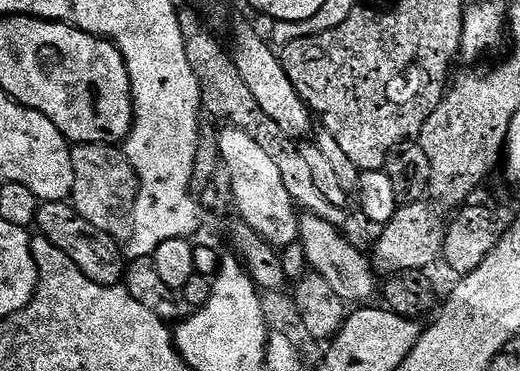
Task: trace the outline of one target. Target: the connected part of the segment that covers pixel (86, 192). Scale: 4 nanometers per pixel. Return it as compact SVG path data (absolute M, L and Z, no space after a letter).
M81 143L72 147L72 164L74 189L70 202L76 208L76 214L111 239L127 240L132 233L132 214L140 183L123 150L111 143Z

